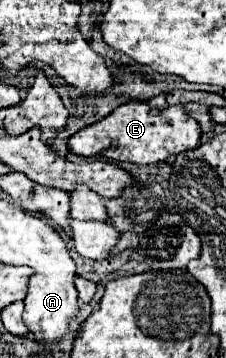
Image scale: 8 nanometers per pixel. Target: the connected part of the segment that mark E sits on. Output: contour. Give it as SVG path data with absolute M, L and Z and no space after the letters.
M126 102L110 112L106 118L78 130L68 142L68 150L78 156L102 156L110 160L126 160L134 164L154 164L164 162L168 156L176 156L184 150L194 150L200 146L202 130L194 118L190 118L184 108L168 106L164 110L150 108L146 102Z

